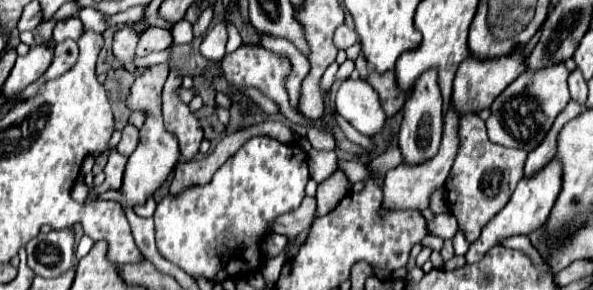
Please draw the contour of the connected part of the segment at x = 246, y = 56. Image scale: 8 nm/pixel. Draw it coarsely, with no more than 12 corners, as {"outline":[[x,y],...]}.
{"outline":[[261,44],[221,60],[225,80],[257,88],[295,118],[287,96],[291,62]]}

